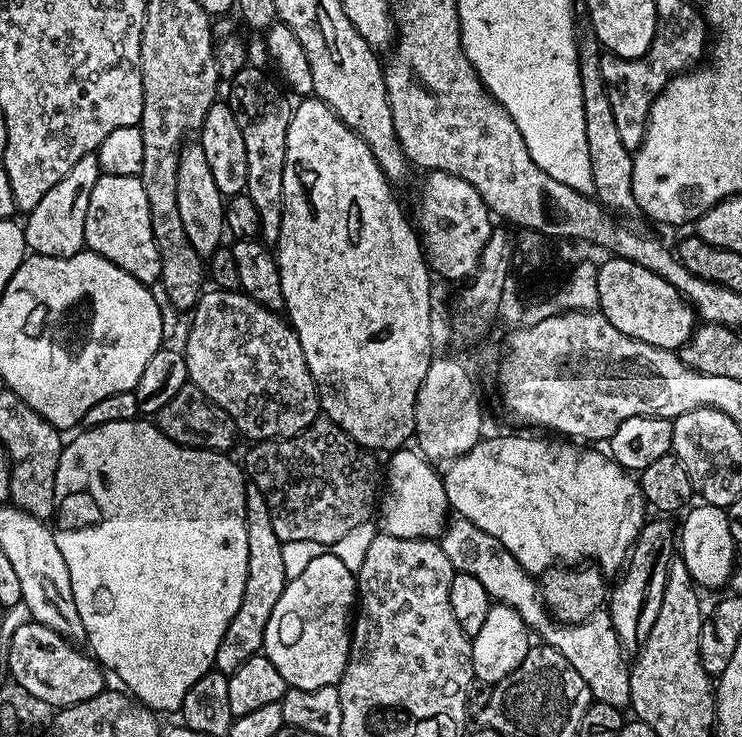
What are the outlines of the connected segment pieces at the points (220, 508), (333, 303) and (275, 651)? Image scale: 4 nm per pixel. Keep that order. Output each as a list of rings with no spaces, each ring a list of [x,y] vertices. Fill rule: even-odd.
[[[148,418],[106,422],[106,426],[84,428],[76,434],[72,441],[69,439],[65,443],[58,462],[54,531],[58,551],[66,562],[66,570],[70,570],[70,590],[74,590],[74,602],[78,606],[78,615],[82,617],[84,640],[89,644],[87,647],[91,655],[111,675],[113,672],[125,684],[123,687],[144,707],[151,708],[157,714],[179,713],[184,705],[186,690],[190,690],[198,678],[213,671],[222,634],[226,634],[230,618],[234,618],[234,614],[238,614],[238,606],[242,606],[242,594],[246,590],[246,566],[250,562],[250,542],[246,542],[245,473],[238,470],[237,461],[235,464],[231,455],[182,446],[166,438],[166,434],[162,434],[162,430]]]
[[[309,98],[301,104],[297,103],[292,110],[290,126],[286,130],[286,166],[282,174],[282,190],[284,191],[284,213],[280,237],[275,242],[274,255],[280,271],[282,282],[283,311],[286,319],[298,334],[298,342],[302,342],[302,354],[306,354],[306,366],[310,366],[310,374],[316,383],[316,393],[320,396],[320,411],[327,419],[339,426],[354,443],[367,448],[373,453],[391,454],[403,448],[413,439],[416,431],[416,399],[418,390],[426,378],[426,370],[434,359],[432,352],[432,280],[433,273],[428,267],[424,255],[422,241],[417,229],[408,225],[400,204],[396,201],[393,185],[382,174],[374,154],[370,154],[370,146],[330,110],[321,100]]]
[[[330,550],[314,558],[302,574],[288,581],[288,585],[282,590],[282,598],[278,598],[278,603],[270,614],[270,622],[266,622],[266,638],[262,652],[270,658],[270,662],[274,662],[278,674],[286,678],[289,688],[318,690],[322,686],[339,685],[350,654],[354,609],[357,604],[358,593],[353,569],[344,565],[342,558],[338,558]]]

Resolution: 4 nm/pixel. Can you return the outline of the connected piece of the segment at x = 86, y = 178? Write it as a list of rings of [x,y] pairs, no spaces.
[[[95,154],[83,156],[58,182],[58,186],[50,186],[42,202],[34,206],[34,210],[27,213],[23,221],[24,240],[28,243],[28,252],[37,256],[50,258],[70,258],[74,254],[85,251],[84,235],[86,234],[86,210],[90,206],[90,193],[94,191],[94,182],[102,175],[100,163]]]

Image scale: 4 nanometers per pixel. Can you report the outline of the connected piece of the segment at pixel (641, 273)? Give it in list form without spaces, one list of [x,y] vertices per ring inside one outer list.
[[[608,258],[608,261],[597,267],[598,302],[600,313],[622,334],[630,334],[630,338],[638,338],[638,342],[646,342],[650,346],[679,350],[687,344],[698,324],[698,317],[692,305],[685,300],[683,294],[666,278],[658,278],[641,264],[629,260]]]

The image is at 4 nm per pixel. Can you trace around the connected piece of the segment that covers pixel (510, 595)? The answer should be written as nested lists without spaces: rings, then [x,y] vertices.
[[[453,519],[445,527],[438,542],[442,550],[446,550],[446,558],[450,558],[455,571],[478,578],[478,582],[486,586],[495,603],[513,607],[528,629],[536,636],[540,635],[539,639],[543,643],[562,654],[570,662],[570,666],[578,670],[592,692],[593,701],[621,710],[629,707],[630,664],[629,661],[624,661],[626,653],[620,645],[618,634],[612,628],[612,616],[607,610],[590,614],[590,618],[580,624],[561,624],[553,620],[540,596],[537,581],[529,572],[522,570],[522,566],[518,566],[514,554],[510,554],[510,550],[506,550],[506,546],[502,546],[498,538],[490,538],[486,530],[478,530],[474,522]]]

